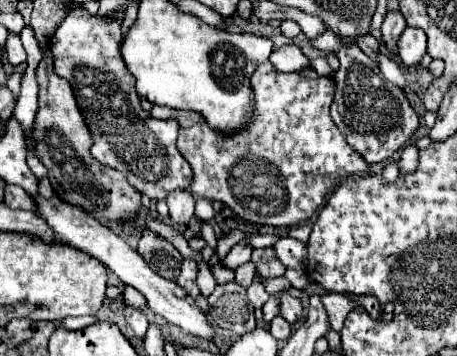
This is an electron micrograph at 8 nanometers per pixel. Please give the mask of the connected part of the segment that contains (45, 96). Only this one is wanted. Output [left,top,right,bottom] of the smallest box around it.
[33,51,141,221]

